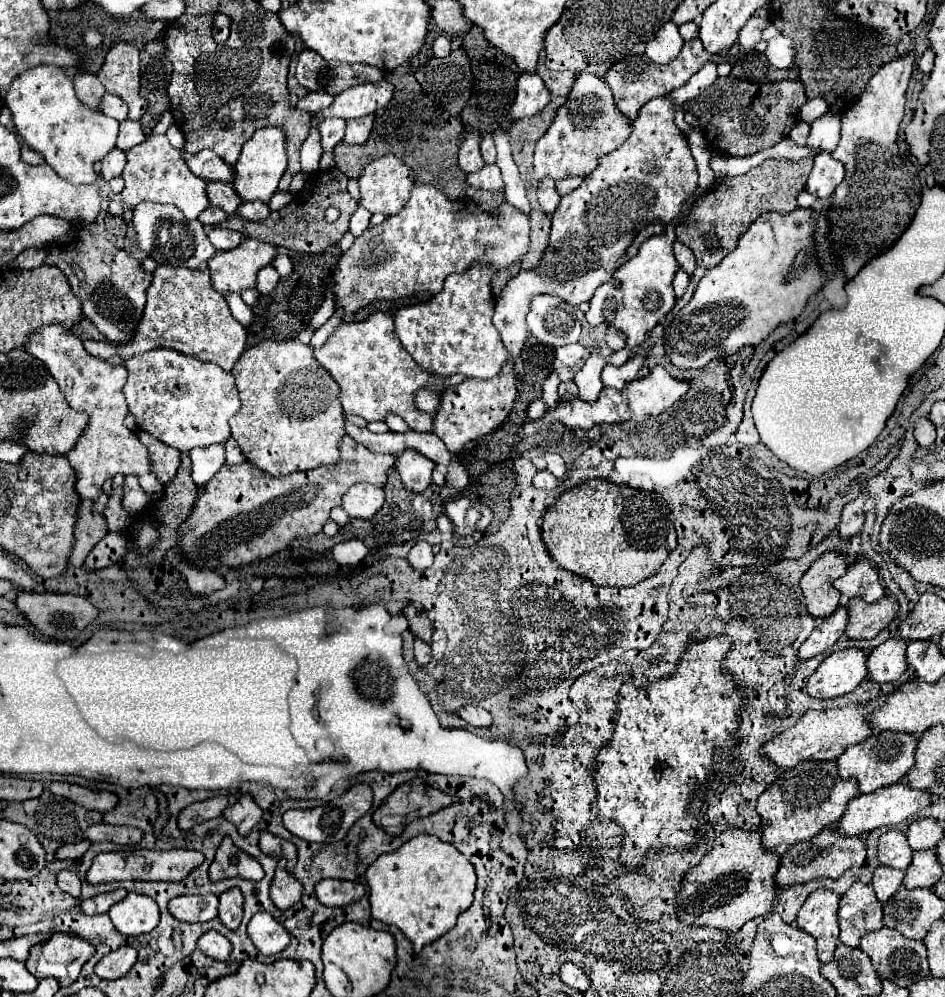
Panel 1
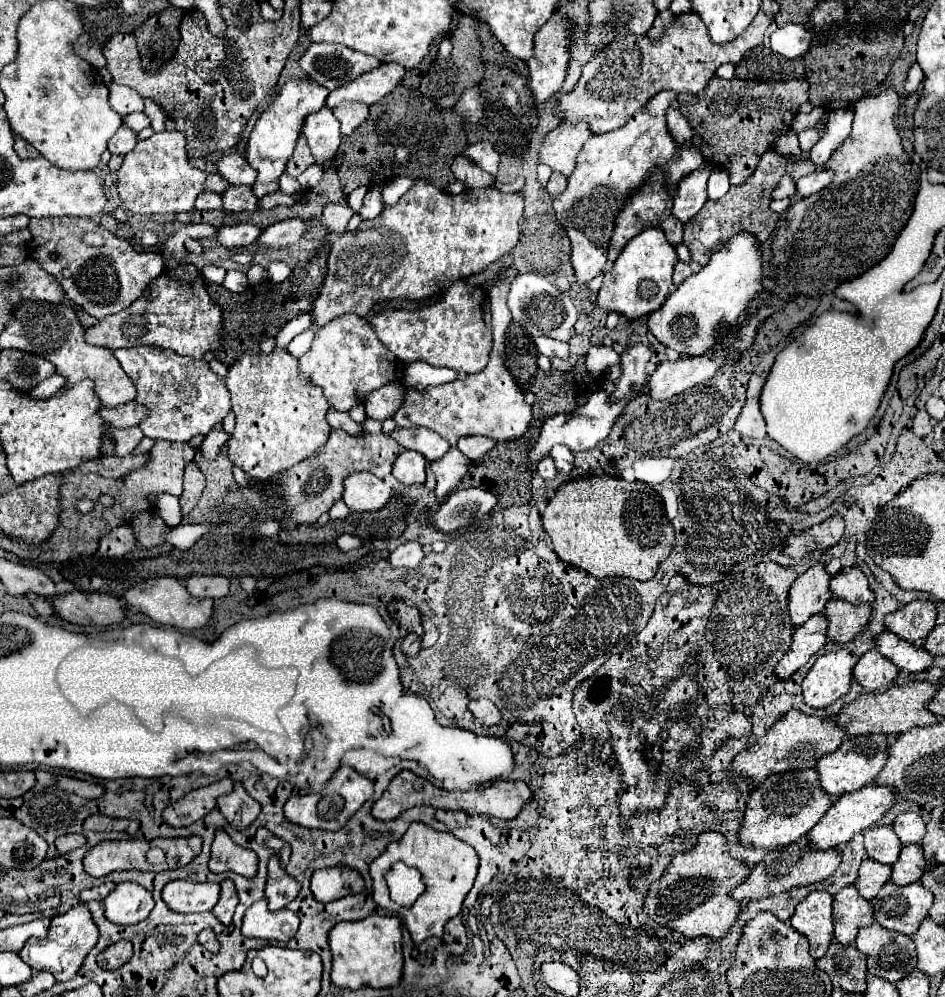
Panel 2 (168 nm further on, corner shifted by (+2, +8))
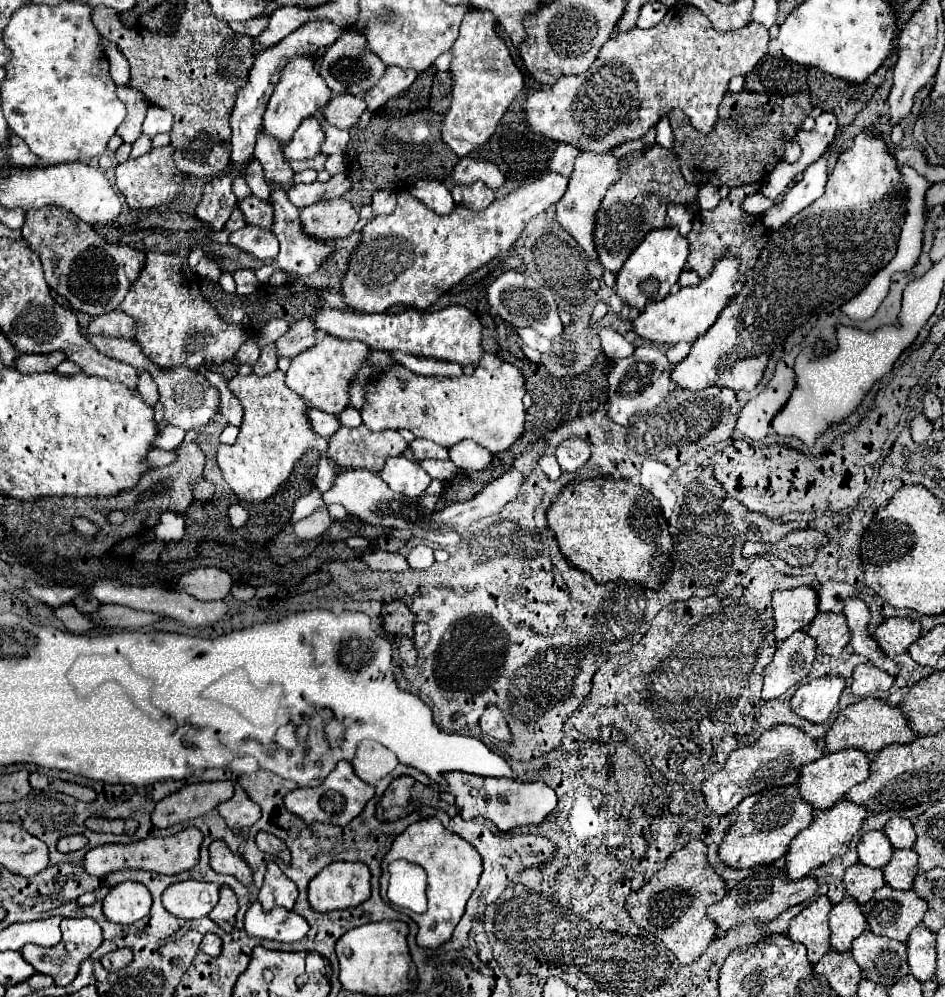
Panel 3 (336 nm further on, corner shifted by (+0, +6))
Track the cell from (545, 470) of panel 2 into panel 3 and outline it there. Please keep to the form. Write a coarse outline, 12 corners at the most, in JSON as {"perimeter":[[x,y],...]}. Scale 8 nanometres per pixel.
{"perimeter":[[553,453],[539,459],[539,467],[551,481],[561,475]]}

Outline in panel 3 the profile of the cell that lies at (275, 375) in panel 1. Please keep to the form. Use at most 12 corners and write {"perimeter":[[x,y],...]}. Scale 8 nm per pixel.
{"perimeter":[[281,369],[227,381],[243,405],[225,481],[267,499],[327,439]]}

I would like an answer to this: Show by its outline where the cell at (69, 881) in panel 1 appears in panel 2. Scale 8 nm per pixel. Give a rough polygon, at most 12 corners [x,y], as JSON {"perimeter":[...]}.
{"perimeter":[[87,907],[53,917],[45,939],[19,951],[57,981],[77,975],[99,929]]}

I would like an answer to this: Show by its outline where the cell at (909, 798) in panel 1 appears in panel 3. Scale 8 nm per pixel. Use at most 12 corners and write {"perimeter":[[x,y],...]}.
{"perimeter":[[841,799],[789,845],[787,877],[845,855],[869,809]]}

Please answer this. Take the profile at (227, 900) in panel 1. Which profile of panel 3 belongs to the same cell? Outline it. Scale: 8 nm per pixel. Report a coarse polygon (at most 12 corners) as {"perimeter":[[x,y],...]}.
{"perimeter":[[221,887],[221,899],[209,913],[225,933],[233,929],[237,895]]}

